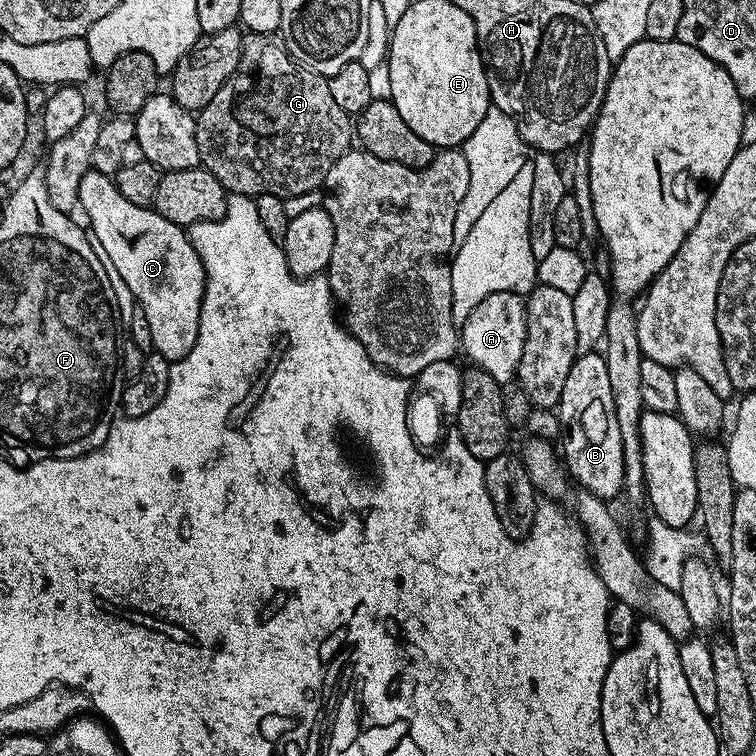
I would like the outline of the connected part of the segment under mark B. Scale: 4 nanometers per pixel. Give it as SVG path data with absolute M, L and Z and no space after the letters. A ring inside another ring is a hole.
M599 351L577 356L574 366L570 366L566 386L562 386L559 412L560 428L564 431L562 460L567 475L572 475L581 484L579 487L583 491L594 494L605 502L612 502L619 492L621 495L624 488L622 434L618 430L618 418L614 418L614 394L610 394L606 362Z

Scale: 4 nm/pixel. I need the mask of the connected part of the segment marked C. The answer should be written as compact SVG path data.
M89 170L78 186L79 211L88 219L87 227L97 236L114 262L115 269L129 287L135 303L146 310L150 321L152 347L162 358L175 362L186 358L198 342L198 322L204 297L204 267L187 231L174 222L166 222L153 207L134 206L118 194L113 177Z

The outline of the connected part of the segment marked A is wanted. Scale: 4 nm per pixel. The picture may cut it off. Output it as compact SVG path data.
M495 292L490 298L482 298L478 306L466 318L458 332L462 352L469 356L475 367L486 370L501 386L516 380L518 362L522 362L522 350L526 342L526 300L519 292Z

